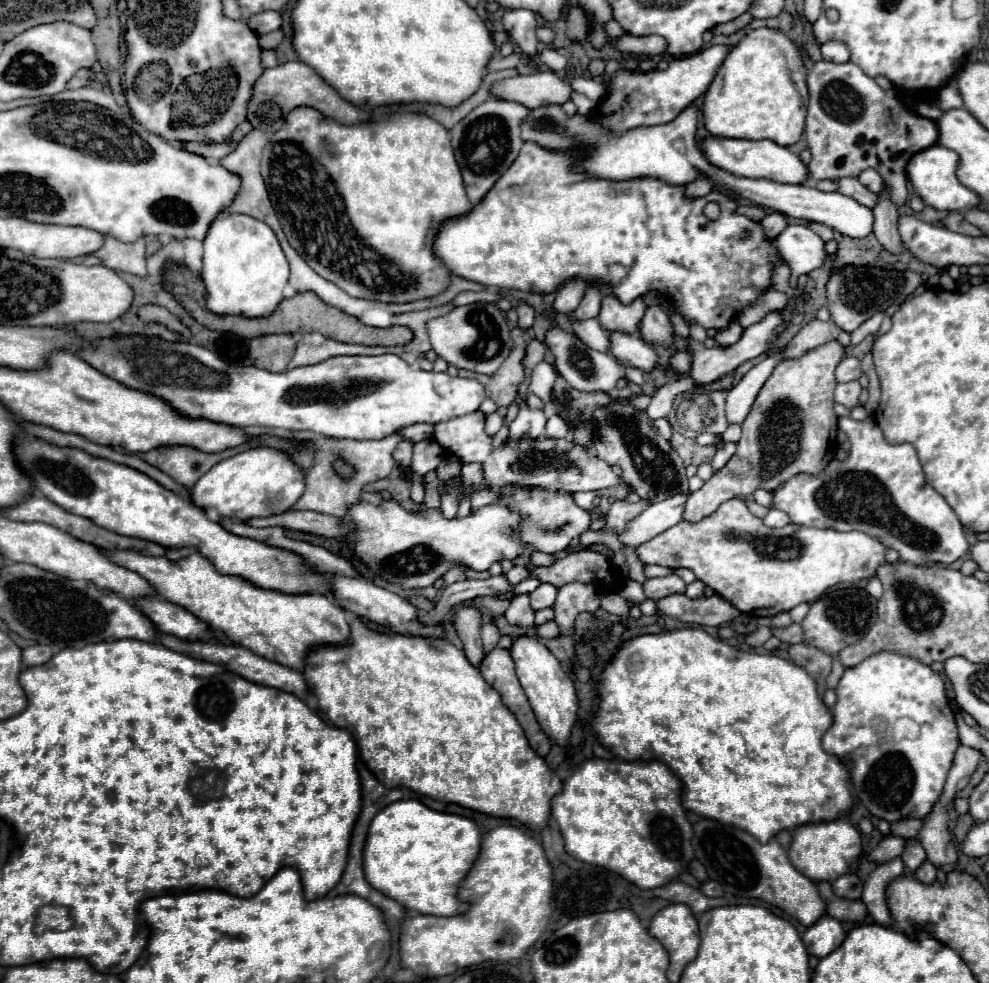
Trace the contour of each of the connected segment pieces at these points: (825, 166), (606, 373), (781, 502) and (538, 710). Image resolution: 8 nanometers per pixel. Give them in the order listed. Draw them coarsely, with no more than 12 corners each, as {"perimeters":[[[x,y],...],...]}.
{"perimeters":[[[858,65],[808,73],[810,179],[876,169],[894,205],[936,123]],[[560,327],[546,333],[556,369],[578,391],[608,393],[638,369],[588,349]],[[842,417],[848,459],[772,493],[796,525],[954,563],[964,527],[916,449]],[[534,637],[510,653],[542,731],[566,747],[578,695]]]}

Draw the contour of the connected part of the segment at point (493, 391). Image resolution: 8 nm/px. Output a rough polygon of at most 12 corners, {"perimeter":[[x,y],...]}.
{"perimeter":[[512,329],[514,349],[496,375],[470,375],[496,405],[508,407],[524,381],[530,339]]}

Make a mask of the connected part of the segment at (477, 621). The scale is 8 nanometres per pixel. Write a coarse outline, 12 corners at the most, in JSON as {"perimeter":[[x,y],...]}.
{"perimeter":[[462,607],[454,625],[474,667],[484,661],[480,641],[482,613]]}

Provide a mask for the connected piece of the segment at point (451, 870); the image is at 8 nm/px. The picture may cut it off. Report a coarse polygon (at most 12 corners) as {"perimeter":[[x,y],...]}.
{"perimeter":[[396,801],[372,819],[364,875],[408,911],[466,909],[474,821]]}

